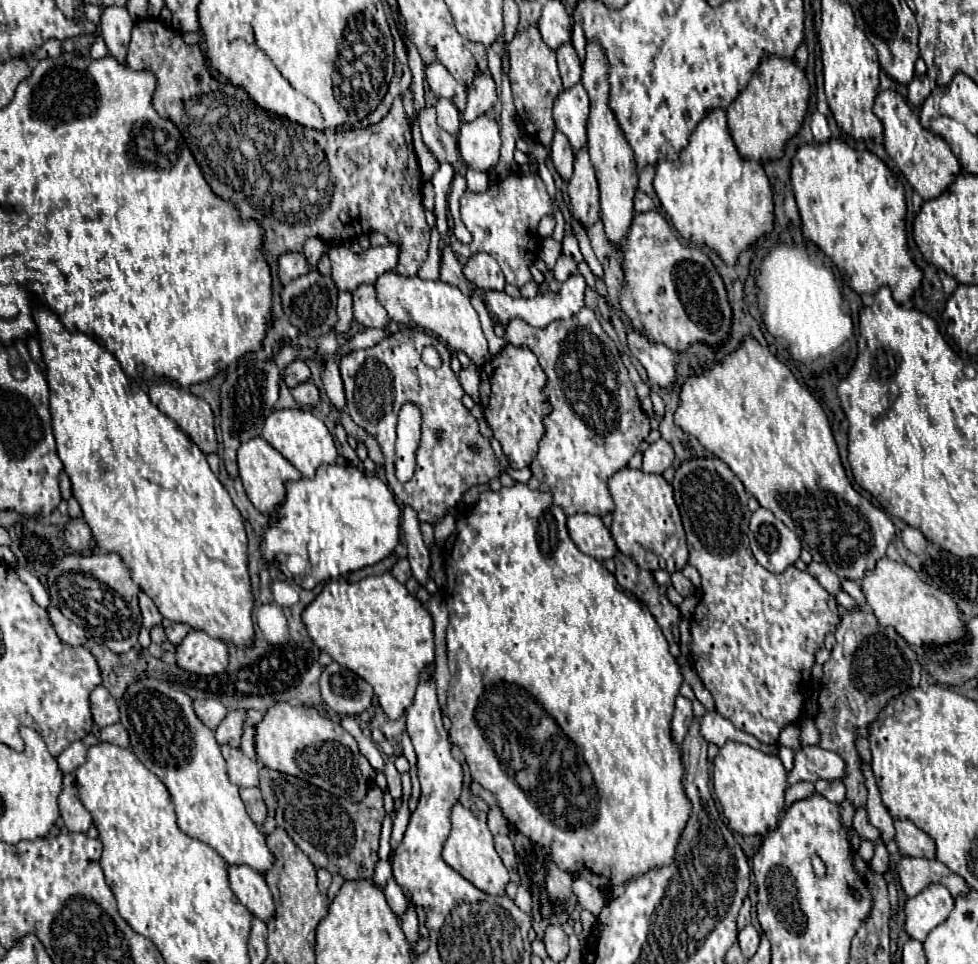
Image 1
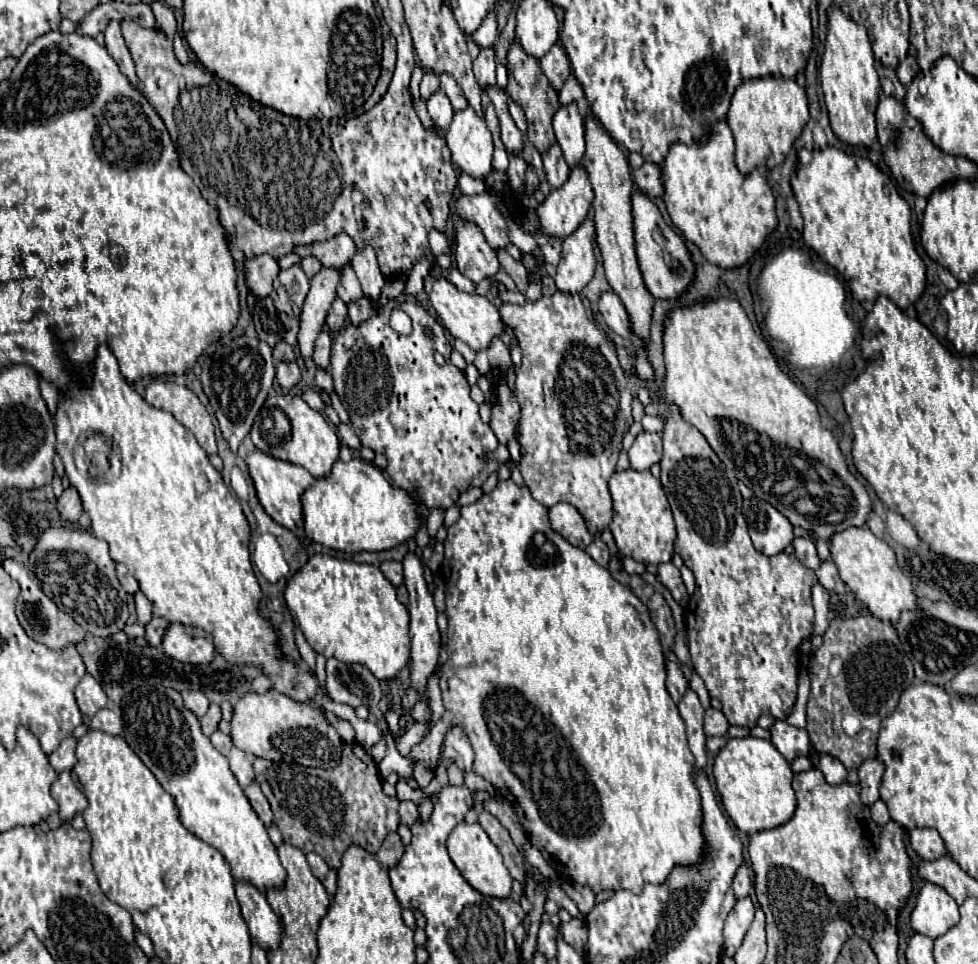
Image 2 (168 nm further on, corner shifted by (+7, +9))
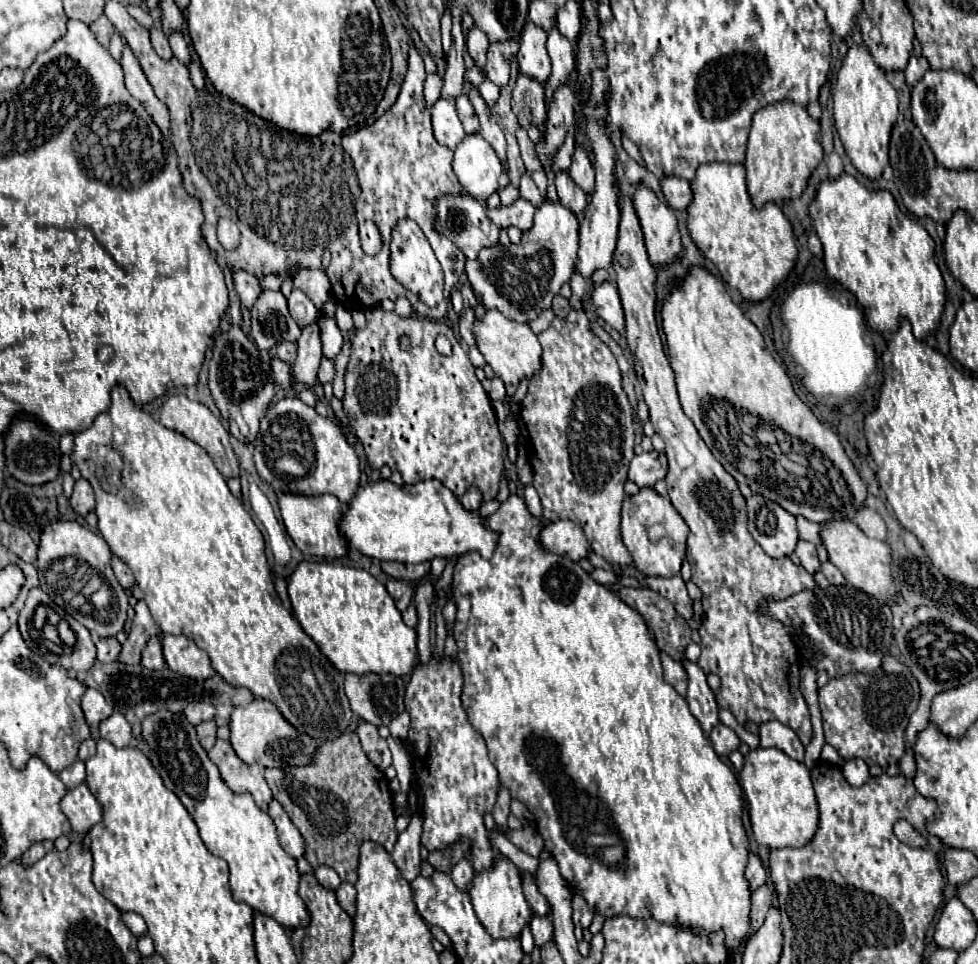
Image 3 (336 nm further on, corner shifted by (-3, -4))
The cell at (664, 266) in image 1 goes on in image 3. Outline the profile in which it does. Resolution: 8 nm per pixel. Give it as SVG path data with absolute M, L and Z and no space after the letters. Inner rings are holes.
M637 185L633 205L651 263L667 265L681 257L681 237L673 209L659 201L659 197L645 185Z

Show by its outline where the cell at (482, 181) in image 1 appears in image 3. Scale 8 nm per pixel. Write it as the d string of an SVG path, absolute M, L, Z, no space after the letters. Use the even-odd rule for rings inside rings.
M519 197L513 205L509 205L509 207L497 207L497 209L493 209L493 213L489 211L489 215L491 215L491 221L495 223L495 219L497 219L497 227L509 227L509 225L513 225L513 227L517 227L517 229L521 229L521 231L527 231L531 225L533 225L533 213L535 213L535 207L533 207L533 203L531 201L527 201L527 199L523 199L523 197Z

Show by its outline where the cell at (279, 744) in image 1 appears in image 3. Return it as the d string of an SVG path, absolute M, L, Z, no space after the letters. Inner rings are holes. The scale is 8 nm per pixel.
M253 699L243 707L237 705L231 713L229 733L231 733L229 741L235 753L239 755L239 759L243 759L245 763L255 761L257 765L263 767L291 767L291 765L311 763L311 755L315 747L319 747L315 739L295 731L295 727L291 727L291 723L283 719L279 709L265 699Z

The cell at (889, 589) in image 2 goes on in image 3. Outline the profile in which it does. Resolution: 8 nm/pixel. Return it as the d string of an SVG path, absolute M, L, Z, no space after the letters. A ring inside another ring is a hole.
M833 519L823 523L819 537L821 537L821 545L829 553L829 561L837 565L837 569L843 573L849 585L859 587L869 595L875 595L883 603L891 603L895 595L895 583L891 583L891 549L883 541L867 537L849 519Z

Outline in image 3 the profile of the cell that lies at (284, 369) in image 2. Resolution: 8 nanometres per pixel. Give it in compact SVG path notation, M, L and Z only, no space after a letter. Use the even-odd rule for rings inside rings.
M271 359L271 371L273 371L273 379L275 379L281 387L289 387L289 385L293 385L289 363L279 361L279 359Z

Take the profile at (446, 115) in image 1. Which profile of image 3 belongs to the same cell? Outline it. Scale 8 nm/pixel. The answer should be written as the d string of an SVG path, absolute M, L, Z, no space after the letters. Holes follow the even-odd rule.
M439 99L431 107L431 115L433 115L435 139L445 147L455 149L461 143L461 139L465 137L465 131L463 131L459 117L457 117L453 99Z

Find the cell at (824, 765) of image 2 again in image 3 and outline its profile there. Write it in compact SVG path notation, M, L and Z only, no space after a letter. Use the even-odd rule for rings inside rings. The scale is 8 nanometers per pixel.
M851 759L851 761L845 761L843 775L847 775L847 781L853 787L861 787L869 779L869 767L863 759Z

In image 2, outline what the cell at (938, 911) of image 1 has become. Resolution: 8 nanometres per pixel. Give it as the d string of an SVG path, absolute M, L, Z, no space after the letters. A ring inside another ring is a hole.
M923 884L911 912L911 928L929 938L937 938L959 922L957 902L937 884Z

